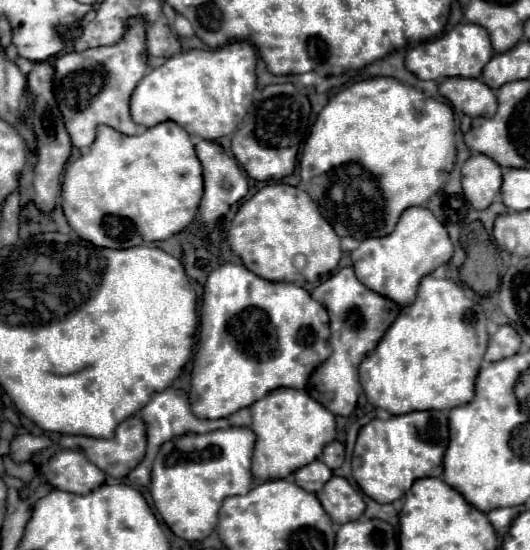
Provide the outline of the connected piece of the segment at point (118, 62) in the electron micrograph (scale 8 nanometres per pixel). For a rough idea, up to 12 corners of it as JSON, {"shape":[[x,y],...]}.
{"shape":[[146,20],[112,46],[58,56],[56,102],[76,148],[98,124],[128,136]]}

